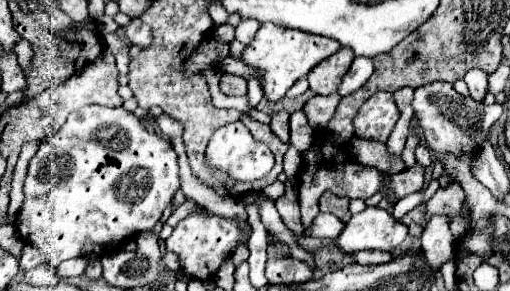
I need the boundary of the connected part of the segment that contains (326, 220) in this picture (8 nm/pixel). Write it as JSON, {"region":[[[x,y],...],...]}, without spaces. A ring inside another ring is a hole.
{"region":[[[319,214],[311,226],[307,236],[317,236],[317,238],[337,238],[343,232],[345,224],[333,216],[333,214]]]}

